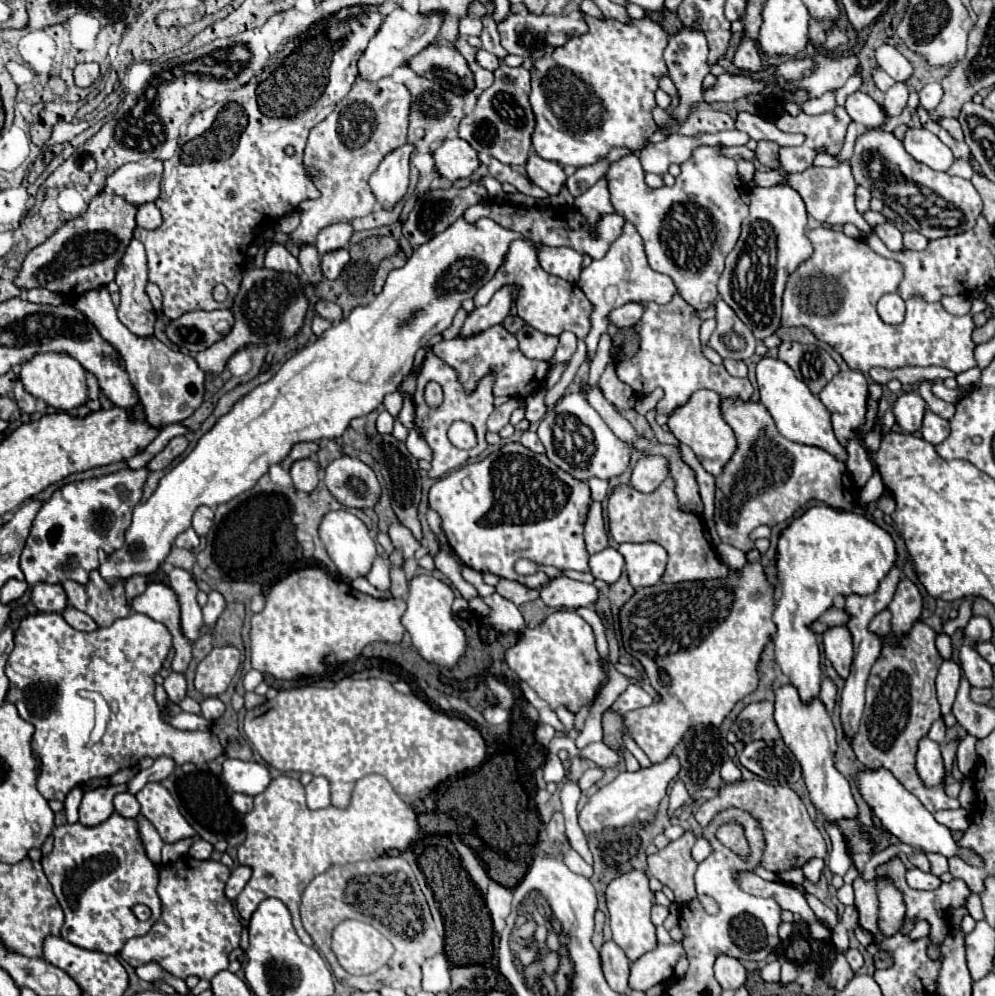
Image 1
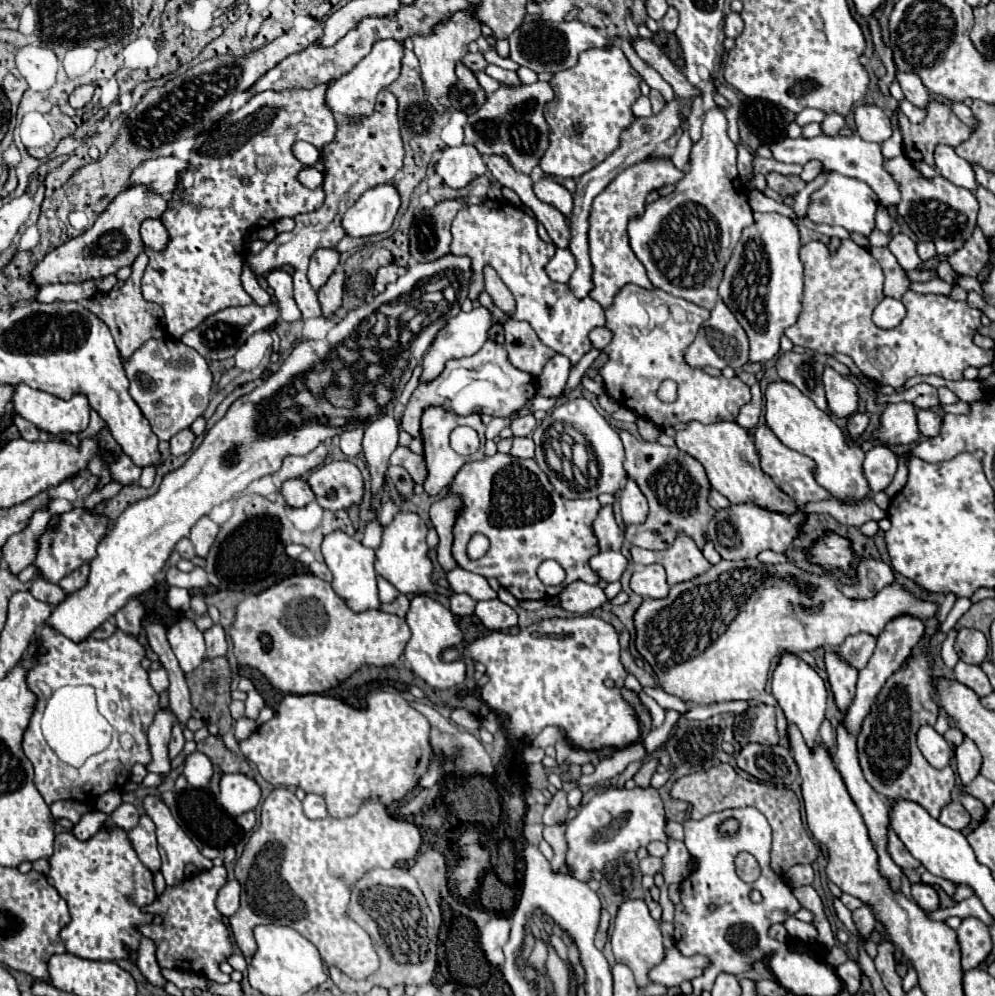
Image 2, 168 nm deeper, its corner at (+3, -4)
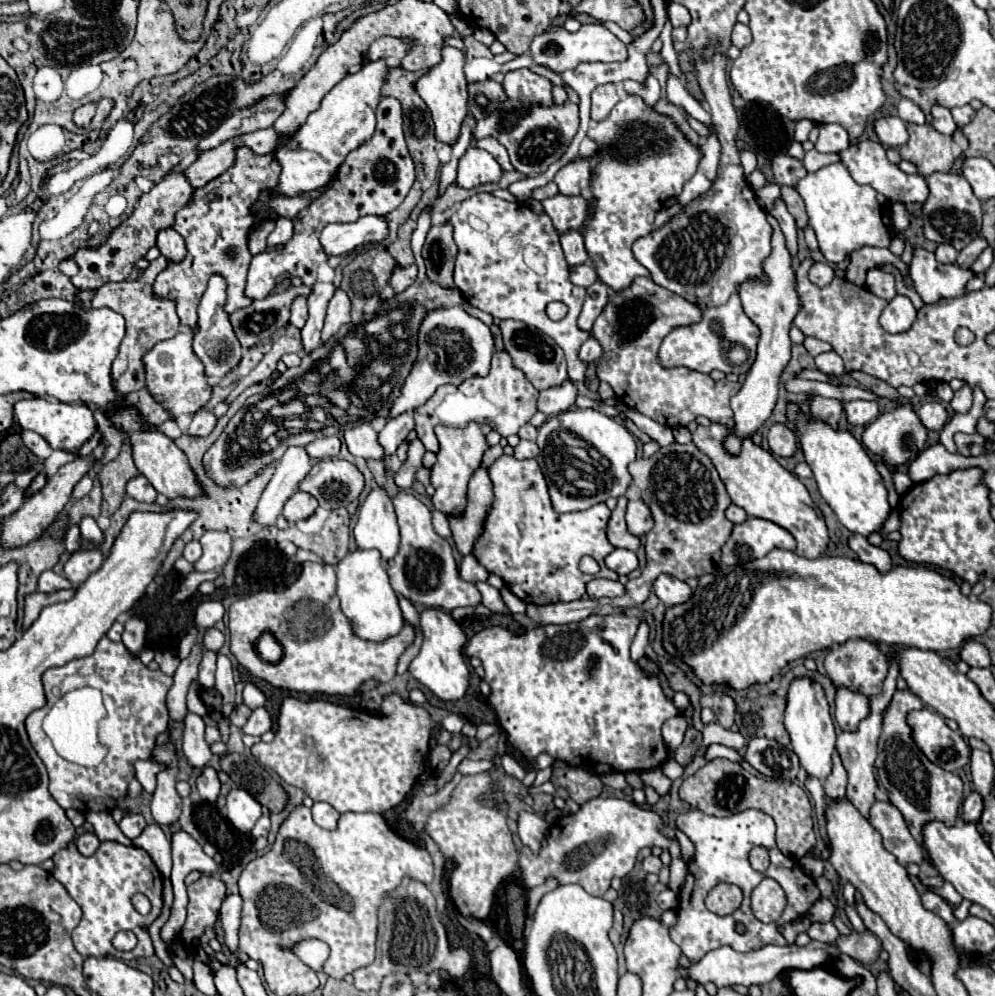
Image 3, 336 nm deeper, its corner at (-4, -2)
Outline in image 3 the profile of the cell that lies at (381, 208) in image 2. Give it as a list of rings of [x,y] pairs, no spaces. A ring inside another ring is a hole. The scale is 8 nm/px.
[[[362,216],[356,224],[328,224],[320,234],[320,244],[328,256],[340,256],[356,246],[380,242],[388,234],[382,216]]]

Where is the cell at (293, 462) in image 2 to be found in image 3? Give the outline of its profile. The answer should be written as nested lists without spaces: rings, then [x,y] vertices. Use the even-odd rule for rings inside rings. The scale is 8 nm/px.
[[[338,436],[318,438],[318,440],[310,442],[306,448],[308,448],[310,458],[316,458],[316,460],[332,458],[332,456],[338,456],[338,452],[340,452],[340,438]]]

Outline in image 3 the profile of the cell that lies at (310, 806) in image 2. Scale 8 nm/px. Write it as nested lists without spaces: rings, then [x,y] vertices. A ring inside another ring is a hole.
[[[316,802],[312,806],[312,816],[314,816],[314,822],[326,830],[334,830],[340,818],[340,814],[330,804],[324,804],[324,802]]]

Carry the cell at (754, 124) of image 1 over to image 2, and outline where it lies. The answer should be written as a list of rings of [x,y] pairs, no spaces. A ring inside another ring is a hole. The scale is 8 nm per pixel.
[[[853,134],[853,136],[815,136],[815,138],[783,138],[779,142],[767,144],[767,148],[773,152],[773,158],[777,162],[785,162],[785,164],[805,164],[809,160],[819,160],[823,162],[823,166],[827,170],[833,170],[837,174],[849,176],[849,178],[859,178],[863,182],[867,182],[875,194],[879,196],[879,202],[883,206],[891,206],[899,202],[899,188],[893,182],[893,178],[883,170],[881,166],[881,146],[877,142],[867,142],[861,136]]]

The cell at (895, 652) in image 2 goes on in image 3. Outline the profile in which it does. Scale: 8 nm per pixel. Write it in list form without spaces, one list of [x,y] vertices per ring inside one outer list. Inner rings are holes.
[[[890,664],[888,676],[884,680],[884,692],[880,692],[880,696],[876,696],[876,700],[870,700],[872,712],[868,716],[868,720],[864,720],[864,724],[860,724],[858,732],[842,732],[838,736],[836,748],[838,748],[838,756],[848,772],[848,786],[846,786],[846,800],[864,816],[868,818],[870,806],[876,800],[876,778],[874,778],[874,760],[876,760],[876,746],[878,746],[878,738],[882,732],[882,710],[890,704],[894,692],[896,692],[896,664]]]

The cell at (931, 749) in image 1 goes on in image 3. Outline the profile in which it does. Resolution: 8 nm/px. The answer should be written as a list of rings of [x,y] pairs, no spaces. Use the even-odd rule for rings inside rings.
[[[930,708],[912,710],[906,722],[912,728],[912,740],[932,764],[956,772],[970,762],[970,746],[966,746],[960,732],[946,726],[942,714]]]

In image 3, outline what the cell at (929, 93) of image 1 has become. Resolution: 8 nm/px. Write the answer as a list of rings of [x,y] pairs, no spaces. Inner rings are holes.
[[[902,98],[898,104],[898,118],[910,124],[926,124],[926,116],[924,112],[920,112],[920,108],[916,108],[916,104],[912,104],[912,100]]]

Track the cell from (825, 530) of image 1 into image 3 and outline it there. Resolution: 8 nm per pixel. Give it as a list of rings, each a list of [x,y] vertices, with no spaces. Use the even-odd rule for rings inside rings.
[[[798,678],[792,682],[788,690],[786,730],[792,740],[792,750],[800,758],[802,770],[812,778],[826,780],[832,772],[832,752],[834,752],[836,732],[834,732],[834,722],[830,718],[830,708],[828,708],[824,690],[818,682],[808,678]]]

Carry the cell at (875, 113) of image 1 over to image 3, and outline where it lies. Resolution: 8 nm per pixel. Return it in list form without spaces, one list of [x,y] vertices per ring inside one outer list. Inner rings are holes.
[[[884,116],[878,118],[874,122],[874,130],[880,138],[880,142],[884,146],[892,146],[892,148],[900,148],[902,144],[908,142],[908,132],[906,132],[906,124],[896,118],[896,116]]]

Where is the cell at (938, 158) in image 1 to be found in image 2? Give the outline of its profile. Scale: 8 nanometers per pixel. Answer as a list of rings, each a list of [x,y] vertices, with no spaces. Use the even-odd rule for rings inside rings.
[[[937,146],[935,148],[935,168],[939,170],[939,174],[943,178],[947,178],[949,182],[953,182],[957,186],[963,186],[967,190],[977,188],[971,164],[967,160],[959,158],[951,146]]]

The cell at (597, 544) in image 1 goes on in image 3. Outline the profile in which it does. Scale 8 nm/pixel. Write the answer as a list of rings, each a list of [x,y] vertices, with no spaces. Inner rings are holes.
[[[624,496],[618,498],[618,506],[612,512],[610,522],[608,522],[608,540],[616,548],[626,548],[626,550],[636,552],[640,548],[640,540],[636,536],[628,534],[628,530],[626,530],[626,520],[624,520],[626,504],[628,504],[628,500]]]

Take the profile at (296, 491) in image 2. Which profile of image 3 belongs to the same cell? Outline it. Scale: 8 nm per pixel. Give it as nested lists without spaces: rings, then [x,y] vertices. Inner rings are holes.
[[[296,492],[286,504],[284,504],[284,510],[282,510],[282,516],[288,520],[288,522],[298,522],[298,520],[304,520],[304,518],[310,518],[318,508],[318,502],[312,500],[312,496],[308,496],[306,492]]]

